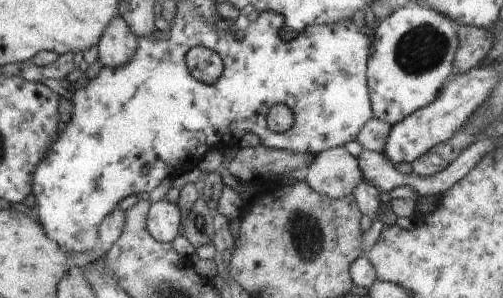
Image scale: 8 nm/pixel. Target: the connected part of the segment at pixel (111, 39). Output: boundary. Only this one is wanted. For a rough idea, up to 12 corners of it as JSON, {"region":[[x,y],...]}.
{"region":[[116,16],[97,42],[104,67],[134,58],[139,37]]}

